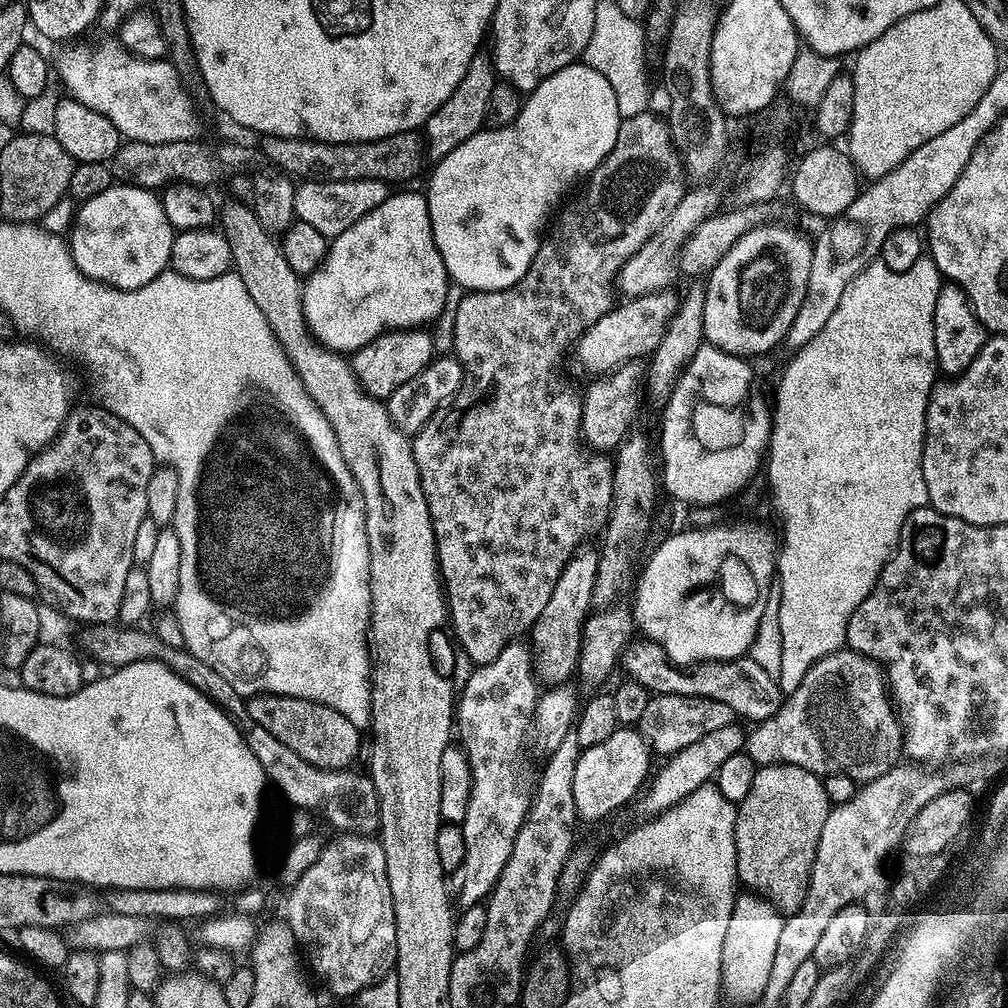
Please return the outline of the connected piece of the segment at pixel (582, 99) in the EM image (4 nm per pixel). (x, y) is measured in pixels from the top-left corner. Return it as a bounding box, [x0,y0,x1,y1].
[426,62,622,292]

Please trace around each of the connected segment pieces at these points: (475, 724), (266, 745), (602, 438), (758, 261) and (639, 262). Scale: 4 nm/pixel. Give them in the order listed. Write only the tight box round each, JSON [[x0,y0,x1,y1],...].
[[454,640,539,888],[246,723,380,834],[579,362,642,454],[704,224,813,358],[614,191,713,297]]

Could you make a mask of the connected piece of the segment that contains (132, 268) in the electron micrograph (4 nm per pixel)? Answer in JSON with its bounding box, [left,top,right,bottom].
[70,182,174,292]

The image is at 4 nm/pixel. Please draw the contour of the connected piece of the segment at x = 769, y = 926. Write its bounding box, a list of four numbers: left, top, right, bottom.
[722,890,785,1001]

